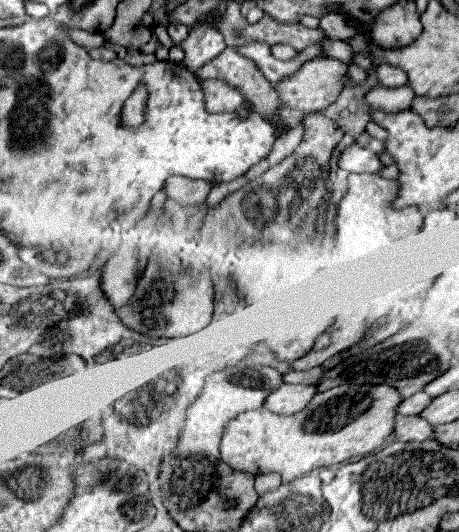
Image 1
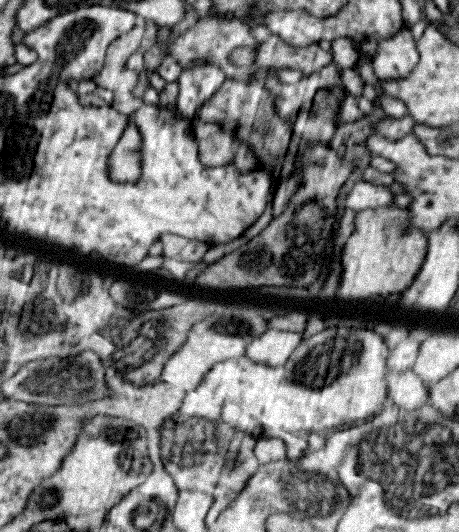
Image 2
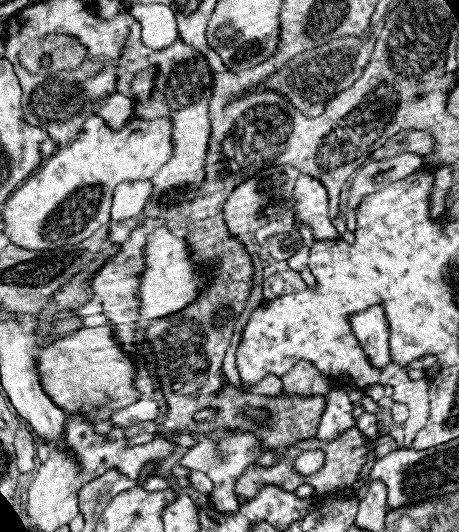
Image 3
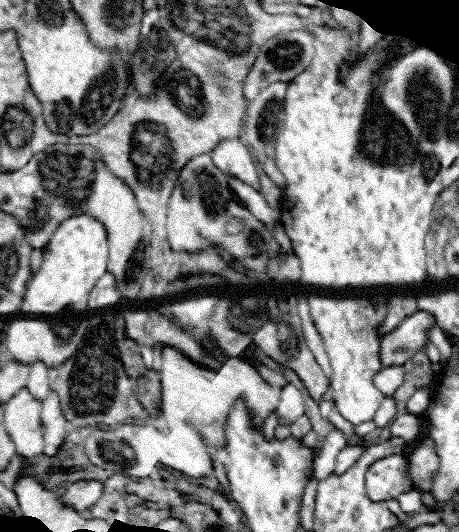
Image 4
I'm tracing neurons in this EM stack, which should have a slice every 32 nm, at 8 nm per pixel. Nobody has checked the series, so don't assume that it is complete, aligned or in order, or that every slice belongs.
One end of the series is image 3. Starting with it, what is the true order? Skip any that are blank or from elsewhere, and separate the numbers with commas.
3, 2, 1, 4

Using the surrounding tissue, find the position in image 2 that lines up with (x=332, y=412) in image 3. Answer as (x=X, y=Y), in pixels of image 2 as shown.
(x=199, y=98)

